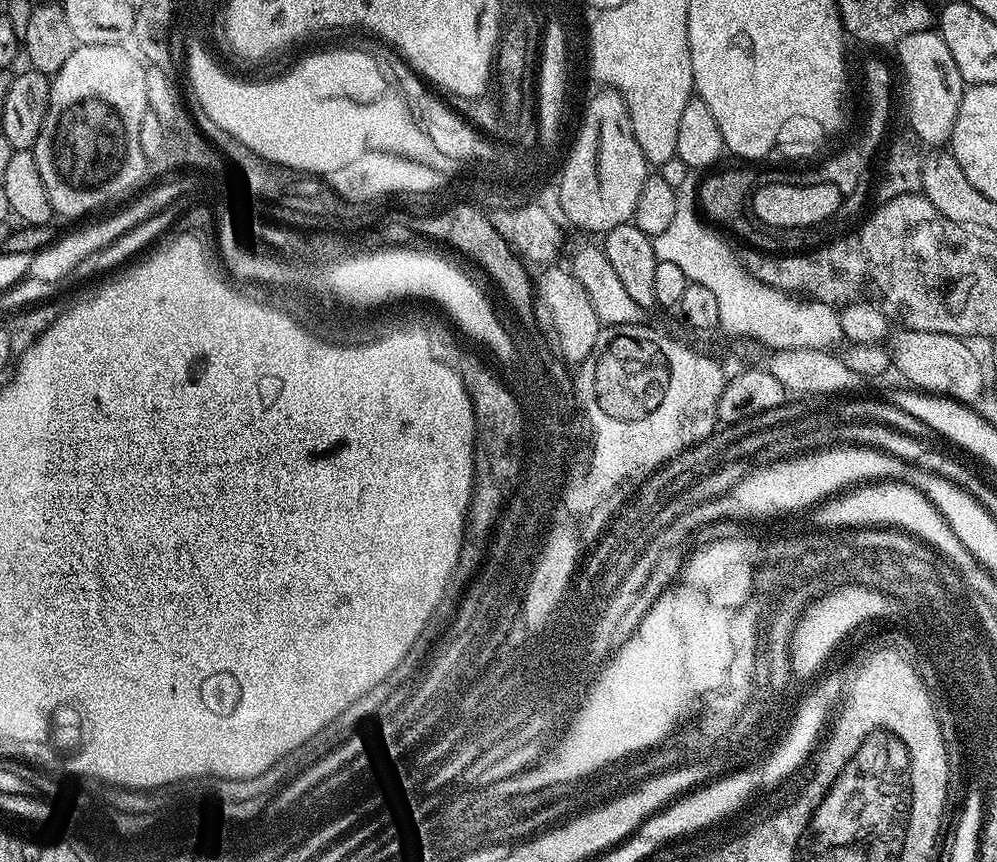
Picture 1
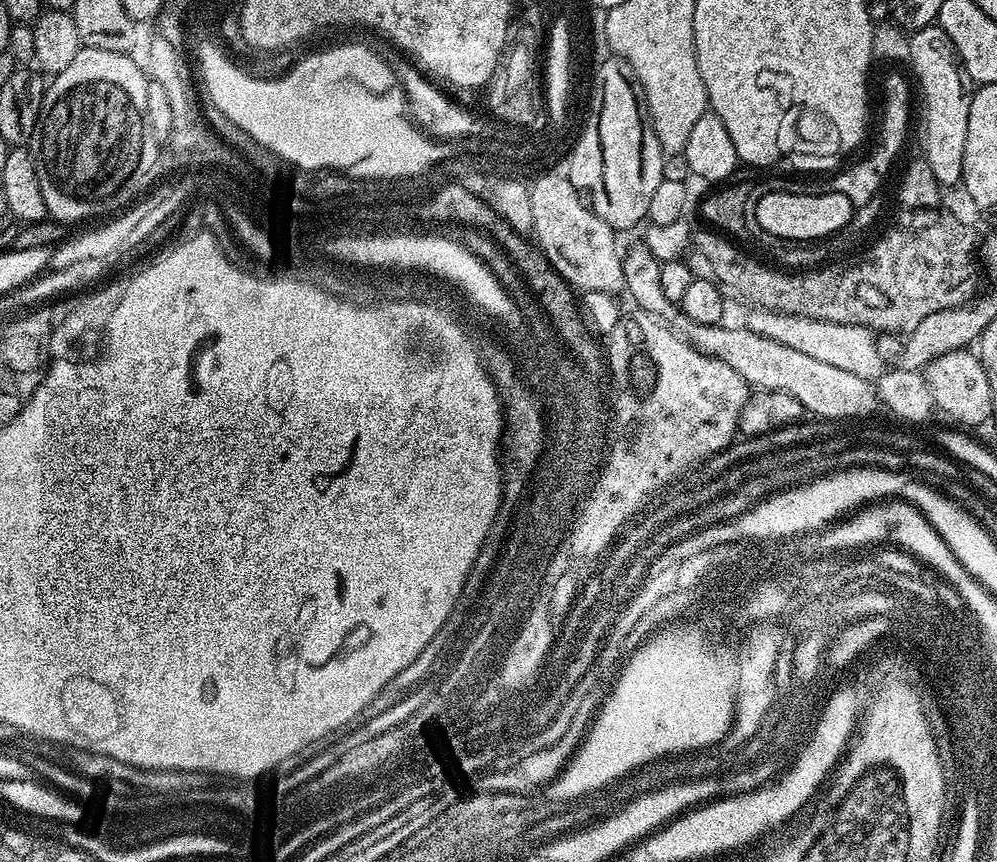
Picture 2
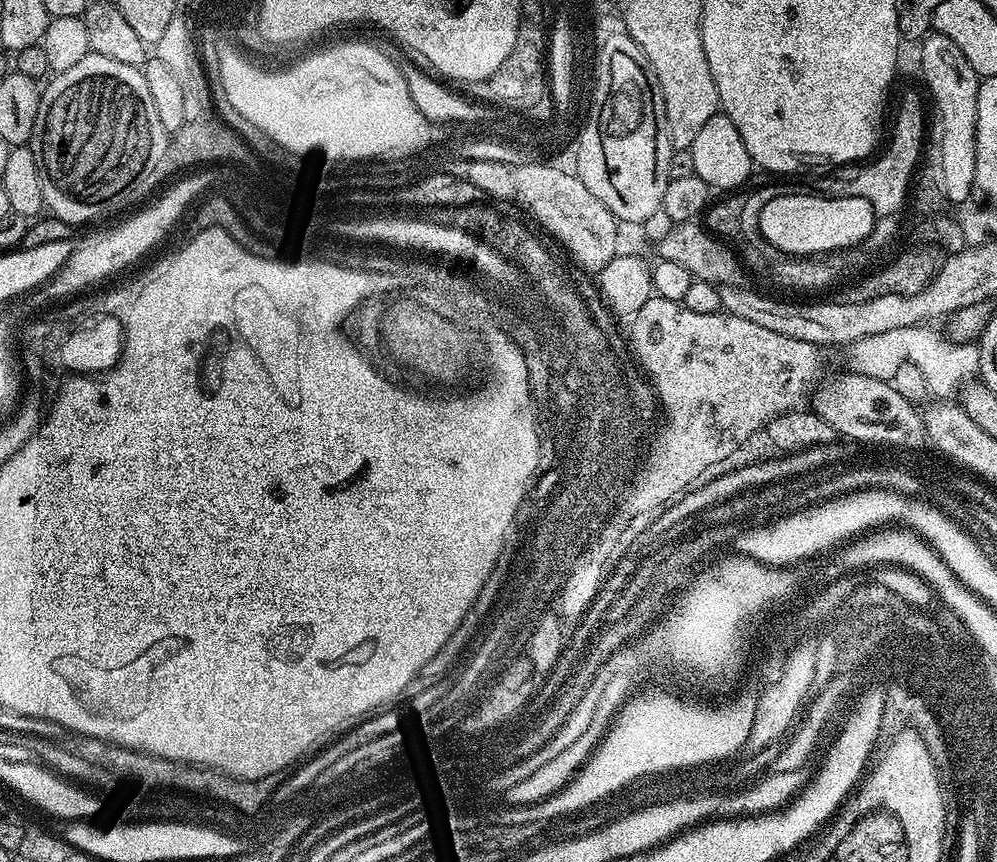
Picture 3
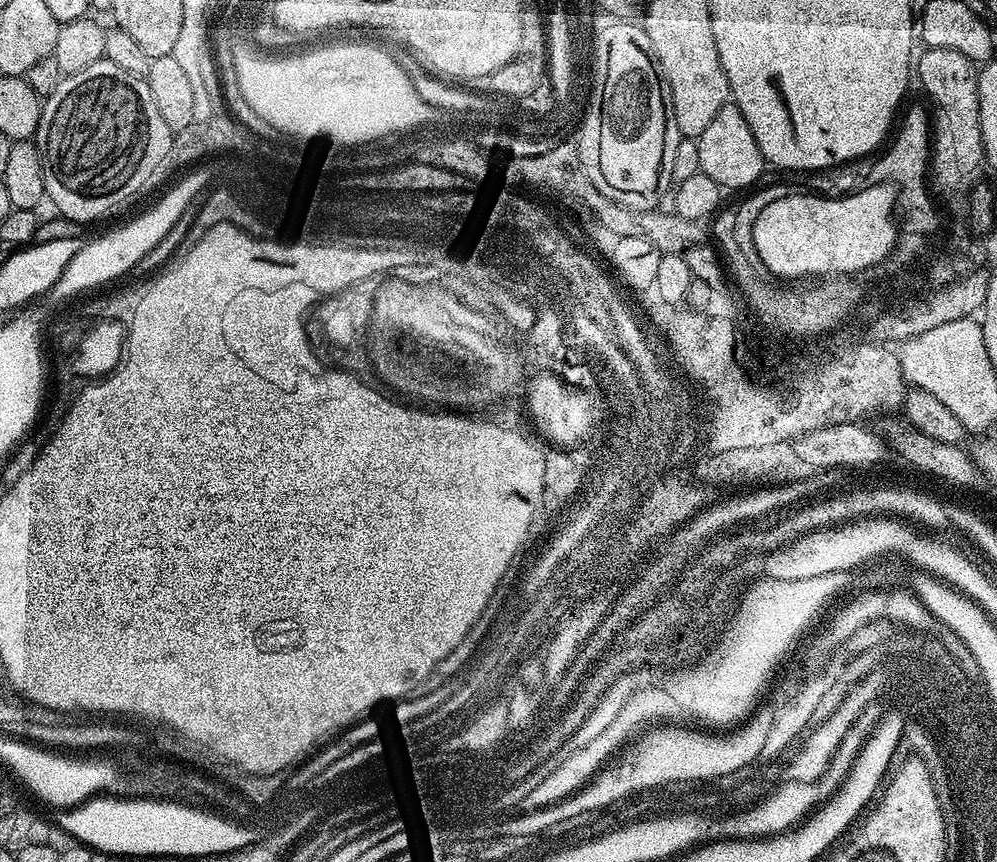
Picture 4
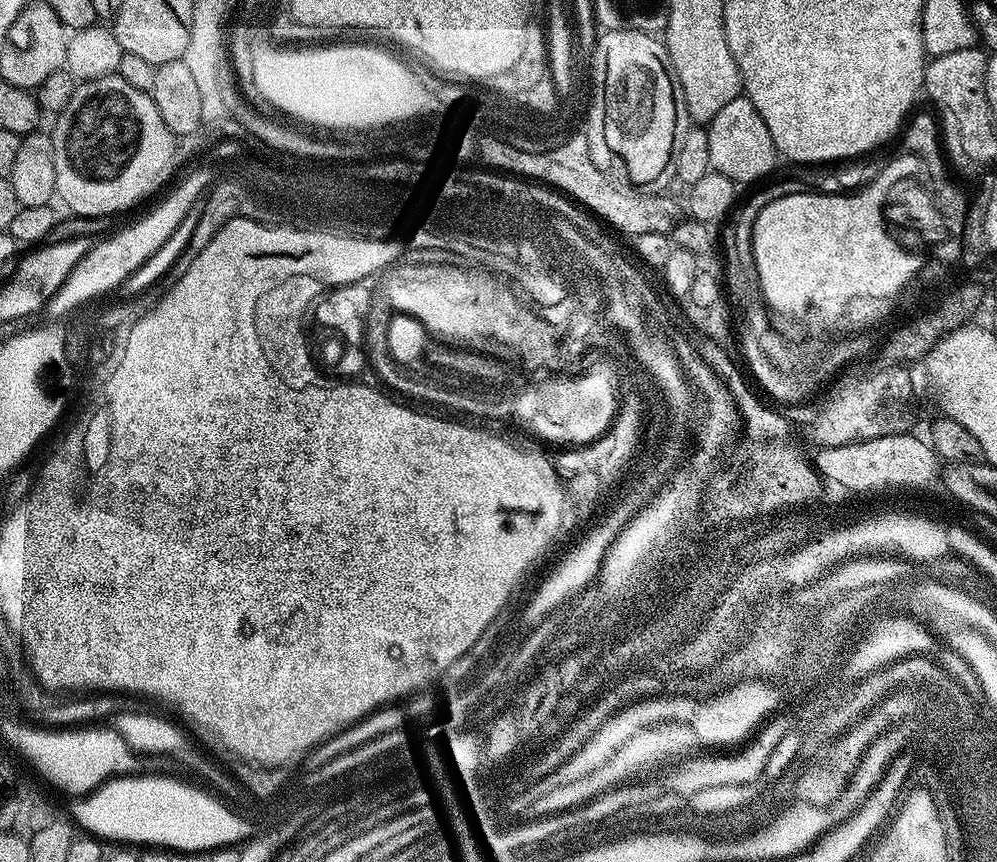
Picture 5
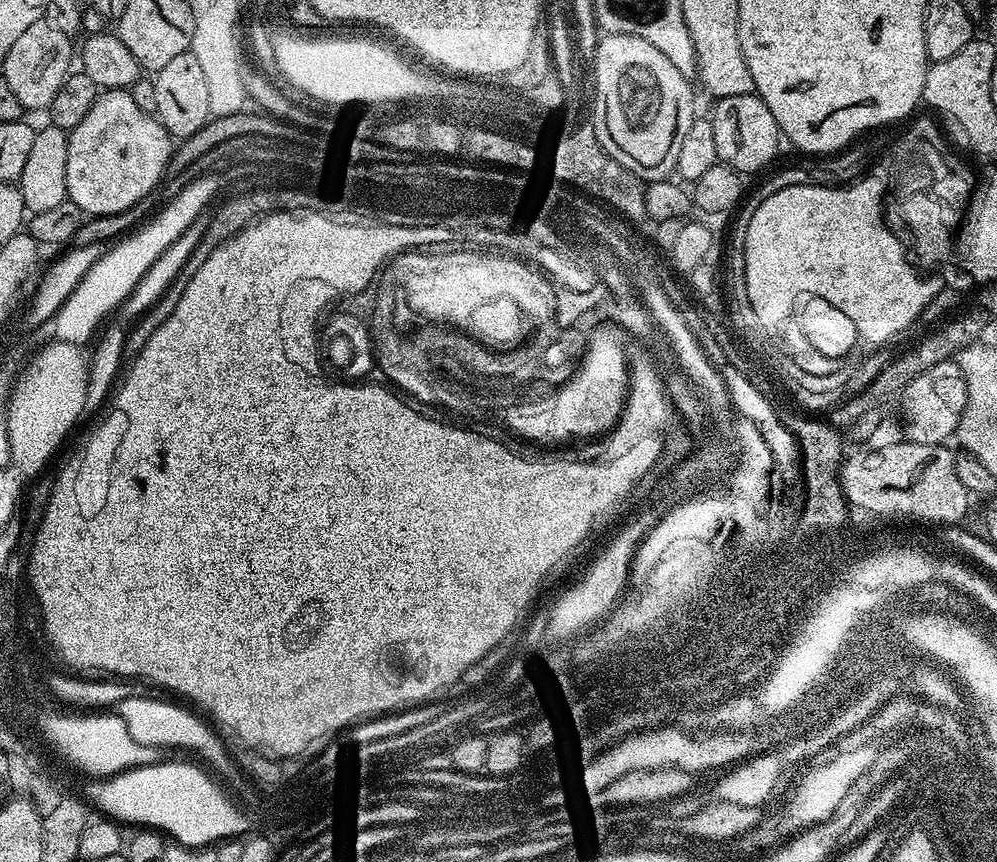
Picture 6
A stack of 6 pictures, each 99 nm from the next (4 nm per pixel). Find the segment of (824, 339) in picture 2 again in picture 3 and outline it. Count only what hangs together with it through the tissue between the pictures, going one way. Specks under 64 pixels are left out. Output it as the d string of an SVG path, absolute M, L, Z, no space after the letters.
M932 326L887 330L854 341L850 345L848 360L851 371L860 376L891 381L903 363L910 362L922 370L928 383L928 391L936 398L952 398L979 373L980 349L975 343L958 344L948 339L943 331L935 332Z

